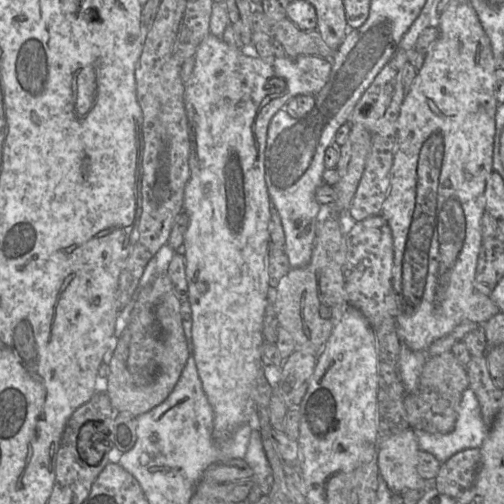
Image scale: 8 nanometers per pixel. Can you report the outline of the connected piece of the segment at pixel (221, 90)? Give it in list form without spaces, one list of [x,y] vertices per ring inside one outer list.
[[[212,34],[198,46],[195,54],[195,66],[191,78],[185,84],[184,103],[187,112],[191,150],[189,156],[190,178],[184,190],[183,210],[188,215],[189,223],[184,235],[183,247],[180,251],[185,257],[186,279],[188,283],[188,301],[192,310],[192,343],[193,357],[203,390],[214,412],[214,437],[225,438],[239,426],[255,419],[254,388],[262,374],[261,346],[264,342],[262,329],[266,307],[269,303],[268,254],[270,251],[269,221],[271,220],[272,203],[265,181],[265,146],[267,131],[272,117],[286,103],[298,95],[316,95],[326,84],[331,72],[331,59],[319,56],[286,56],[274,60],[265,60],[257,56],[249,56],[240,50],[230,47],[221,37]]]

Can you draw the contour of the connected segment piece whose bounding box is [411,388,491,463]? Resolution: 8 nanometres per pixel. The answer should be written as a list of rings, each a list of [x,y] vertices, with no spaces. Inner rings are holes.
[[[470,388],[463,392],[457,412],[455,428],[449,433],[429,433],[411,428],[419,449],[431,453],[440,463],[462,450],[480,448],[491,429],[484,422],[479,401]]]

